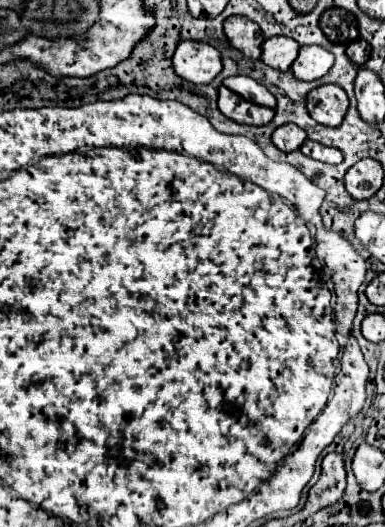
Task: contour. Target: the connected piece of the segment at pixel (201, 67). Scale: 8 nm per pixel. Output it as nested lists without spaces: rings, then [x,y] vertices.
[[[183,40],[173,56],[175,72],[193,84],[209,84],[223,68],[221,54],[207,42]]]

